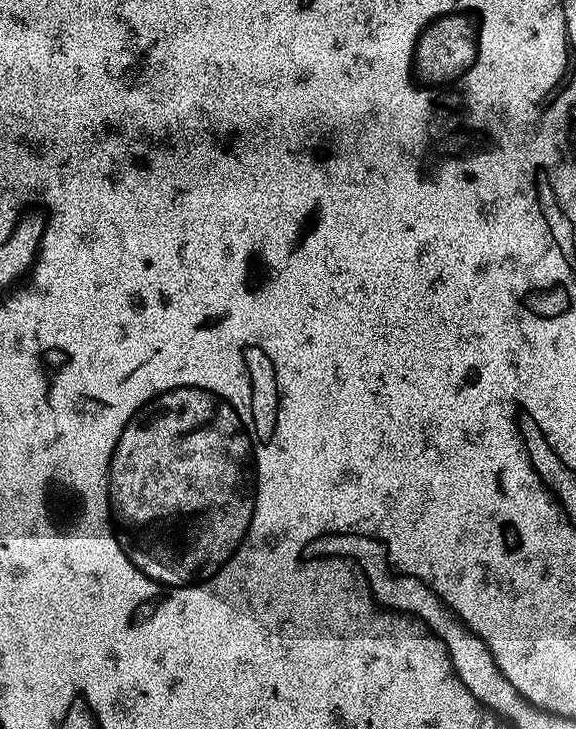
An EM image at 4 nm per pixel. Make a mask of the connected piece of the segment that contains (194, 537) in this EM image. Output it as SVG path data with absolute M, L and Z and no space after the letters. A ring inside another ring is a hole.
M175 388L169 392L162 392L152 401L145 404L132 420L122 430L118 442L114 446L112 461L108 467L108 506L112 513L115 527L118 529L120 545L128 560L142 574L146 574L157 584L163 584L168 588L183 588L189 584L207 582L220 571L221 566L236 553L248 532L252 521L252 509L254 507L254 461L252 459L252 440L244 423L238 418L234 406L227 404L221 396L206 391L204 388ZM224 524L228 524L228 536L219 536Z

